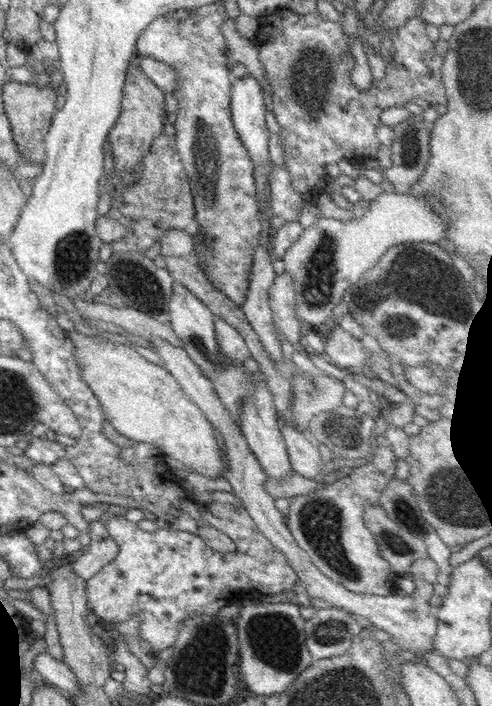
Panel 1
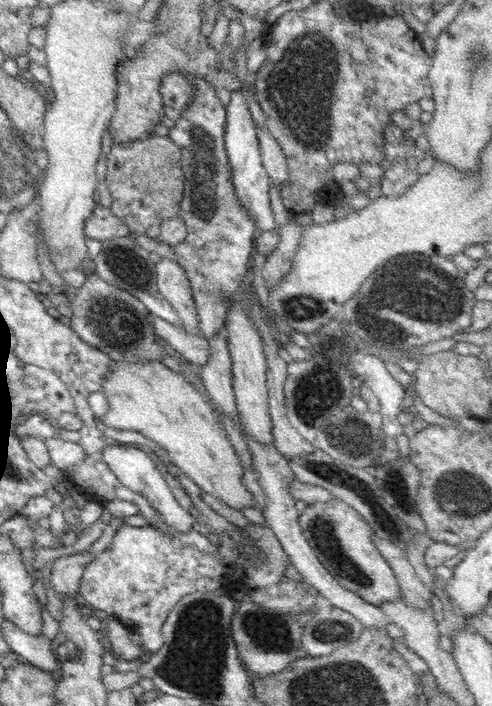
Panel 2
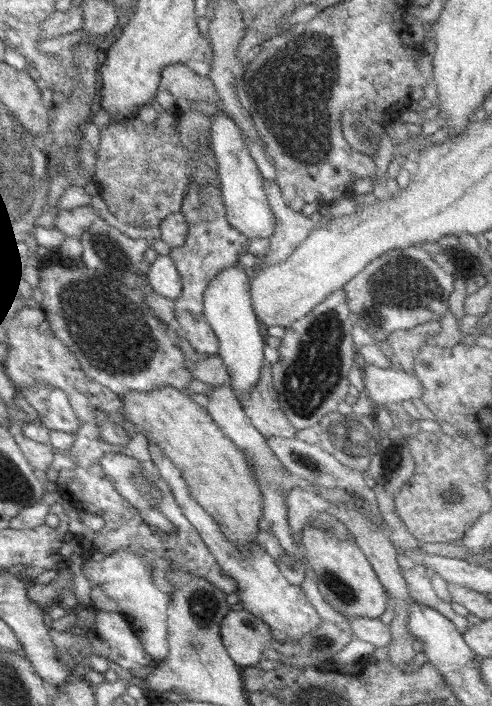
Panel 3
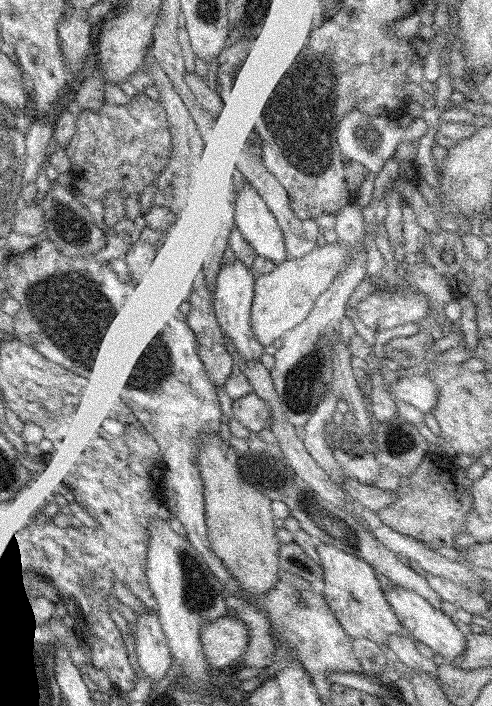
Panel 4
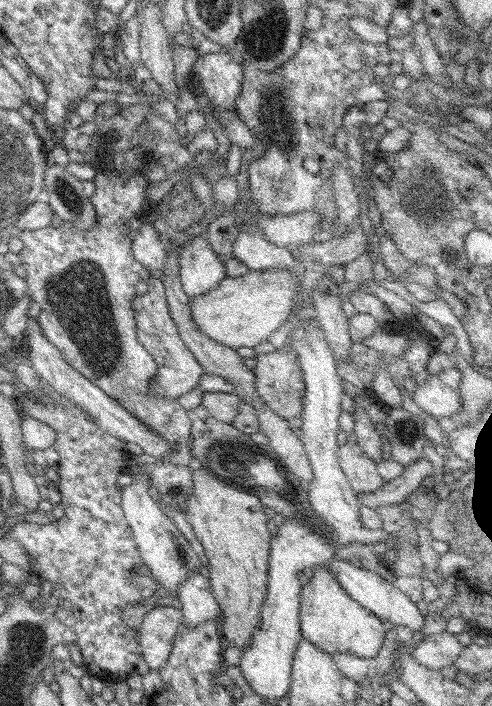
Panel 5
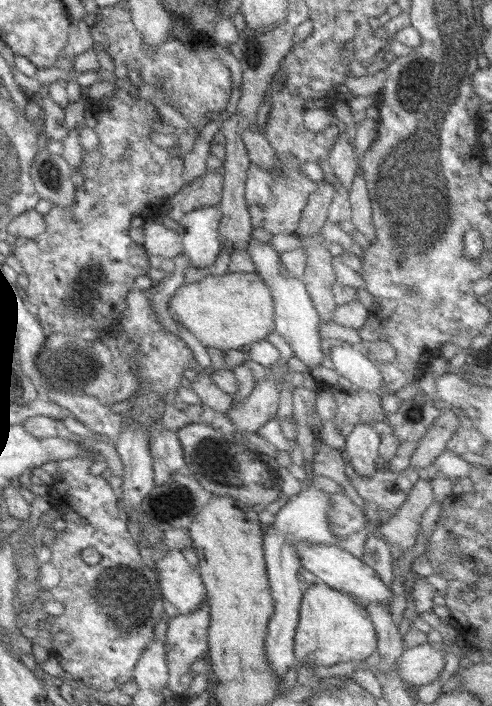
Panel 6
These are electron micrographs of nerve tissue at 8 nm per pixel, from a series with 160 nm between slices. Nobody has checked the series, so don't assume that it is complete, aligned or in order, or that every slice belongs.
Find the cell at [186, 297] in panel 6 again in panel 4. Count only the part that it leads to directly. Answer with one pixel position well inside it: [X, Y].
[281, 301]

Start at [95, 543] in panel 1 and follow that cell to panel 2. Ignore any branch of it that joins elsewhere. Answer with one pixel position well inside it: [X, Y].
[65, 575]

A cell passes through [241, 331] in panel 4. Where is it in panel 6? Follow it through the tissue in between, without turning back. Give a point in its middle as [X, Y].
[199, 231]

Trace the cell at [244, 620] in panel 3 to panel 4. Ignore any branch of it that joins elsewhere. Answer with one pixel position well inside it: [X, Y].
[222, 638]

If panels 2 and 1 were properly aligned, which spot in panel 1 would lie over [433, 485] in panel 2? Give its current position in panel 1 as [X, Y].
[428, 489]

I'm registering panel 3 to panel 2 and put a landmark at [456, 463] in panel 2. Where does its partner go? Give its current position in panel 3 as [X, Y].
[452, 461]

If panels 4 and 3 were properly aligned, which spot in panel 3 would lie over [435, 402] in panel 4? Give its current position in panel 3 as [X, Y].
[434, 398]

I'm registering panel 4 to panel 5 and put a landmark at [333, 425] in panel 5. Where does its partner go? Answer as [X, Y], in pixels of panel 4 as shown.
[327, 423]

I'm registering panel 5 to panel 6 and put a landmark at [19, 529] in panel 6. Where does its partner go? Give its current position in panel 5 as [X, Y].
[26, 527]

